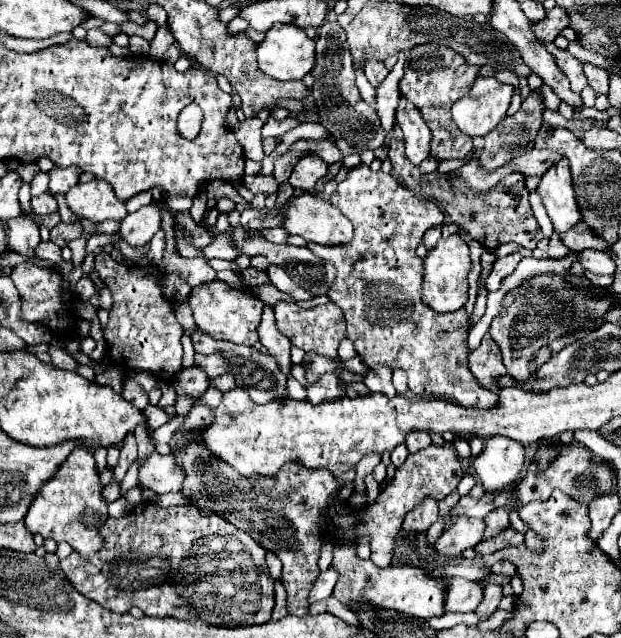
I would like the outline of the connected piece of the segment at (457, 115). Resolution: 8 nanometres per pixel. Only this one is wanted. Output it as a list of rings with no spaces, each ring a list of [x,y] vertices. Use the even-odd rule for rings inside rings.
[[[477,76],[471,92],[453,104],[453,120],[467,136],[485,136],[505,118],[515,88],[493,76]]]

